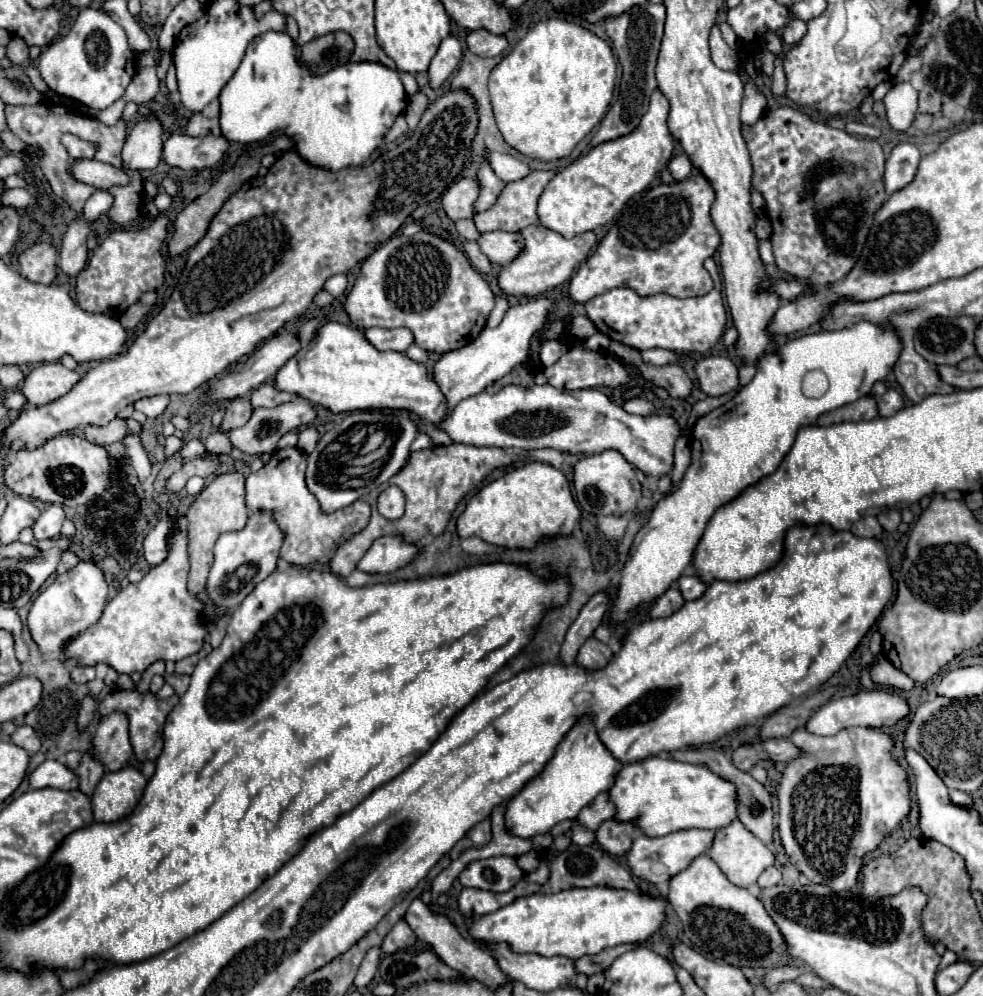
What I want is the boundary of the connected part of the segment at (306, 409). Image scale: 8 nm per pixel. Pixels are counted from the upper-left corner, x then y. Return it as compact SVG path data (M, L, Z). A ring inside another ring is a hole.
M294 395L292 401L282 403L278 407L272 409L254 409L250 421L244 427L232 429L228 431L228 437L232 441L234 447L238 447L240 451L248 453L248 455L262 455L262 453L274 453L276 451L276 443L282 435L286 435L288 431L296 431L300 425L308 425L316 419L316 407L314 403L308 403L308 399Z

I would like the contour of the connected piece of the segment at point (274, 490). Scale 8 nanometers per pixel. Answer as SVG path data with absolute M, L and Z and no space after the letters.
M282 449L276 451L260 471L250 473L246 477L246 505L260 507L261 510L272 511L276 523L284 529L286 539L280 549L280 557L292 565L312 565L312 563L328 563L332 553L340 543L346 541L346 527L356 527L356 533L362 531L360 523L370 521L370 505L364 499L334 511L320 511L320 503L308 491L304 481L306 471L306 455L298 449Z

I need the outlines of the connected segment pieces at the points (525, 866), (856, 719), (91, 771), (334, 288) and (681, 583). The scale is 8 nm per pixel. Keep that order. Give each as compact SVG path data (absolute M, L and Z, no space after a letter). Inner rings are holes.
M532 851L532 853L526 853L526 855L518 857L516 861L520 863L520 869L522 869L524 873L528 873L528 871L534 871L534 869L538 867L540 857L538 857L538 853L536 853L536 851Z
M878 689L858 691L856 695L832 699L826 705L822 705L812 715L812 719L806 723L806 729L810 733L816 733L816 735L834 735L840 729L854 727L854 725L862 725L862 727L888 727L888 725L894 725L894 723L906 719L908 713L910 713L910 707L908 707L906 699L902 699L894 691L878 691Z
M84 753L76 773L80 777L80 787L78 789L86 795L92 795L96 783L104 775L104 763L96 763L96 759L92 759L92 753Z
M334 275L334 277L330 277L330 279L326 281L324 289L326 289L330 295L334 295L334 297L340 297L340 295L344 295L344 291L346 291L346 285L348 285L348 279L346 279L346 275Z
M682 575L678 579L678 587L680 587L680 593L686 601L692 601L692 599L698 599L704 591L706 591L706 583L702 583L698 577L694 575Z

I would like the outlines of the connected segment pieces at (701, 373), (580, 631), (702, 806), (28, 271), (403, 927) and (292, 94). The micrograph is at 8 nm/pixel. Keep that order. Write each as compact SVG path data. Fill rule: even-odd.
M710 355L694 365L700 389L710 397L720 397L738 389L738 367L728 357Z
M596 593L582 607L580 615L570 625L570 629L566 633L566 639L564 639L562 647L560 647L560 663L572 665L576 661L576 655L578 655L580 645L594 633L594 629L600 625L600 621L604 619L604 615L608 611L606 601L608 601L608 595L606 593Z
M646 757L642 761L626 763L620 773L616 775L616 783L610 789L610 801L616 805L616 819L618 821L630 821L636 819L638 829L644 831L648 837L660 837L668 835L672 831L680 829L720 829L726 827L728 823L736 821L736 785L728 783L728 779L720 779L714 771L708 771L704 765L692 765L692 763L682 763L682 761L670 761L666 757Z
M34 243L18 255L20 275L32 283L50 285L56 277L58 251L52 243Z
M402 919L400 923L396 923L392 927L392 931L384 937L384 943L380 947L380 951L384 955L392 955L396 951L404 951L404 949L410 949L412 943L416 941L416 935L414 931L408 927L408 923Z
M266 31L248 45L240 67L220 93L220 127L228 141L238 143L264 141L274 131L282 131L292 139L294 149L304 161L320 169L340 171L362 165L384 141L386 131L392 127L394 119L404 113L406 105L408 99L398 71L380 63L346 63L326 75L312 75L312 71L300 67L298 45L286 31Z

